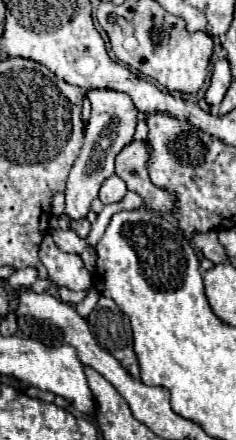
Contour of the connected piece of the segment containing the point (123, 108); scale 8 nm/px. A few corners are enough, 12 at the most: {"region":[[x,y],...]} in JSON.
{"region":[[88,90],[92,116],[66,184],[66,216],[86,218],[114,158],[132,142],[136,106]]}

